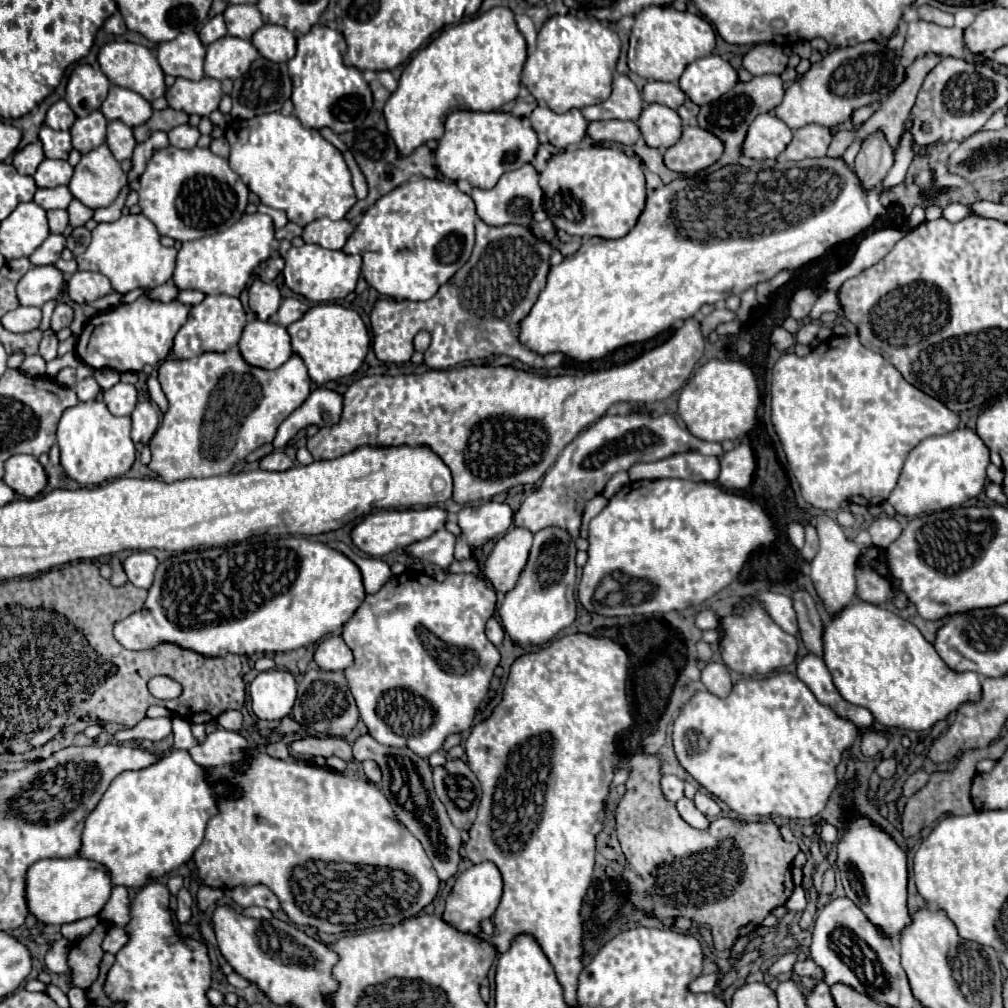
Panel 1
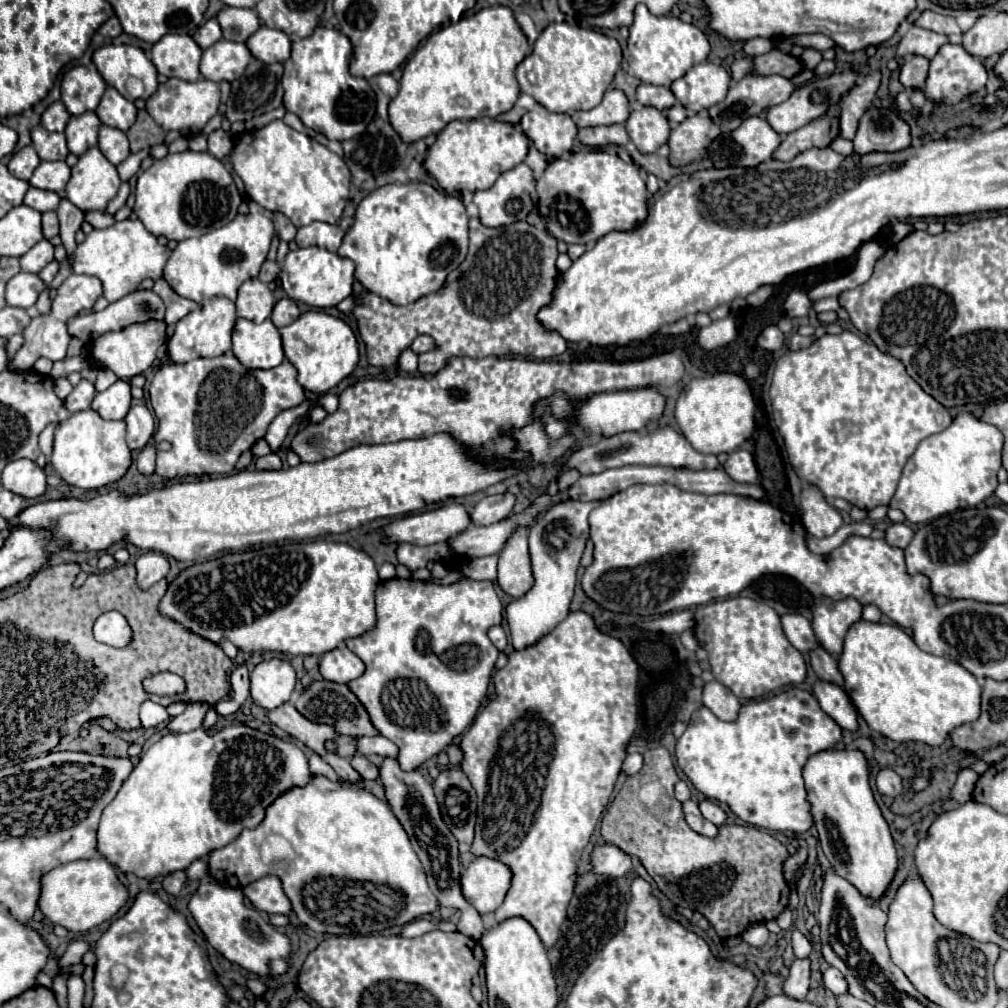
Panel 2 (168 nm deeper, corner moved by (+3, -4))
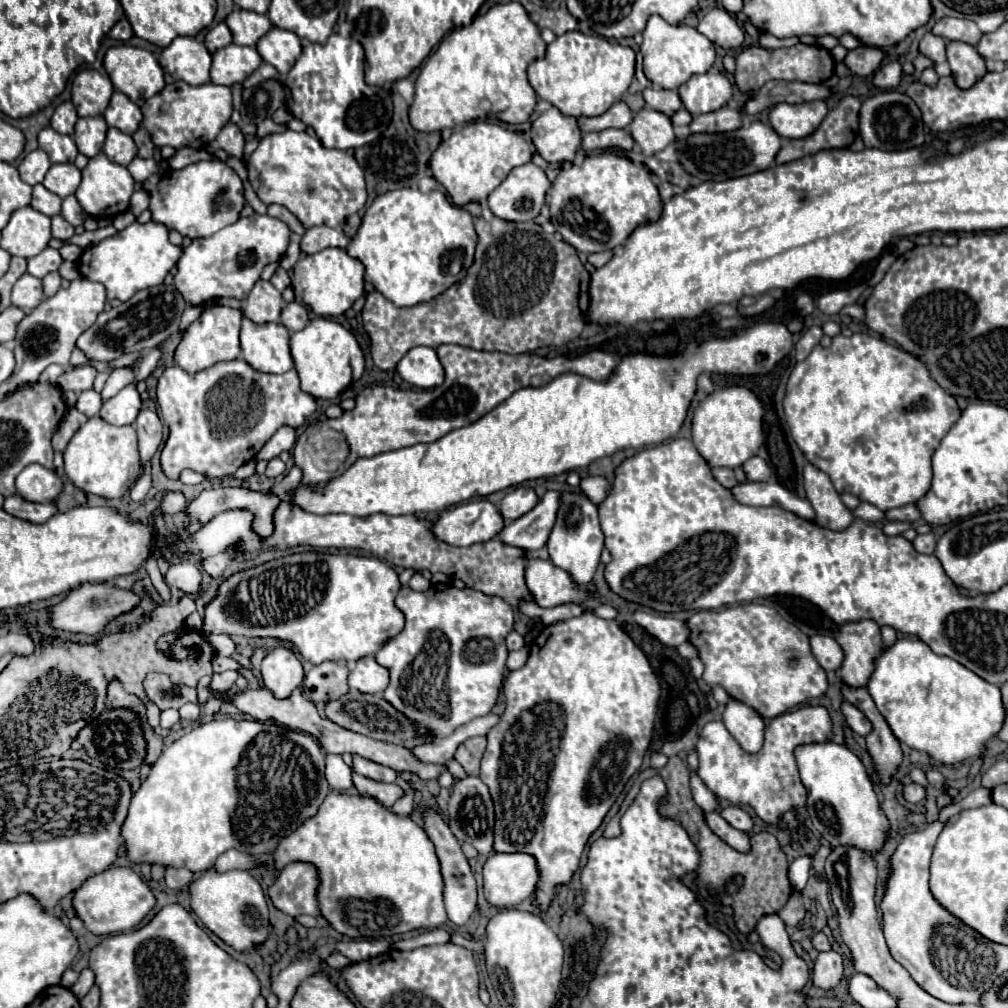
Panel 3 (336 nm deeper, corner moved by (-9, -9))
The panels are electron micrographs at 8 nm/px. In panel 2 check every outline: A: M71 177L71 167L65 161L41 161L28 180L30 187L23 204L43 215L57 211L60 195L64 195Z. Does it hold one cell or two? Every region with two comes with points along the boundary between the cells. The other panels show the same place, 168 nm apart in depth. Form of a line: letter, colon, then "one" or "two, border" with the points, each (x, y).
A: two, border (30, 186), (48, 189), (59, 195)

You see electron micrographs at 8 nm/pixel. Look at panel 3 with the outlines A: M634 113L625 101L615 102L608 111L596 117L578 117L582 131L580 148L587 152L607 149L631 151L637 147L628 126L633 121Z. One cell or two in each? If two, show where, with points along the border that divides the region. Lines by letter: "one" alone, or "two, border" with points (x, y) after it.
A: two, border (627, 130), (610, 127), (582, 134)

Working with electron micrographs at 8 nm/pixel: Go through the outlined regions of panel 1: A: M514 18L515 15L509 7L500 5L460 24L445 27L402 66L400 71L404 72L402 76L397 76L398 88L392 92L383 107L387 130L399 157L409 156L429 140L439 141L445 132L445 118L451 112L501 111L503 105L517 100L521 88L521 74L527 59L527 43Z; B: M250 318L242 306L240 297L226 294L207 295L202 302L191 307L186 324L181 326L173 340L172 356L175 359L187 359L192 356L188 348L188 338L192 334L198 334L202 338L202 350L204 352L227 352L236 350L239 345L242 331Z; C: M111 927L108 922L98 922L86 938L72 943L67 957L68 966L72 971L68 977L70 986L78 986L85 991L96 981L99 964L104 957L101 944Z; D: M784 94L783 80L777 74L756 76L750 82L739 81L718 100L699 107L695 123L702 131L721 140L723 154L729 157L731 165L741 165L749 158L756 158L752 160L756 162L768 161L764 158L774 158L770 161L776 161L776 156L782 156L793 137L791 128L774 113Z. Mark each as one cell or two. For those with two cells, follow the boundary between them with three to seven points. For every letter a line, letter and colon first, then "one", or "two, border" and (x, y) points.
A: one
B: one
C: one
D: two, border (773, 112), (759, 114), (748, 125), (742, 146), (746, 158)

